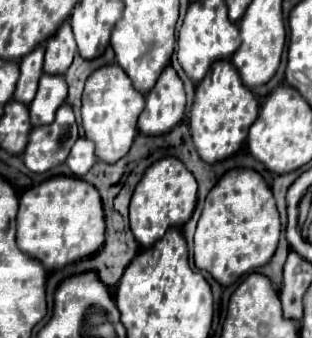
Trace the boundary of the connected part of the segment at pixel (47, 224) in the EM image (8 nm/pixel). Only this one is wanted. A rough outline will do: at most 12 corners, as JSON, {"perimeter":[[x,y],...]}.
{"perimeter":[[57,175],[19,199],[17,245],[49,271],[97,253],[99,191]]}

